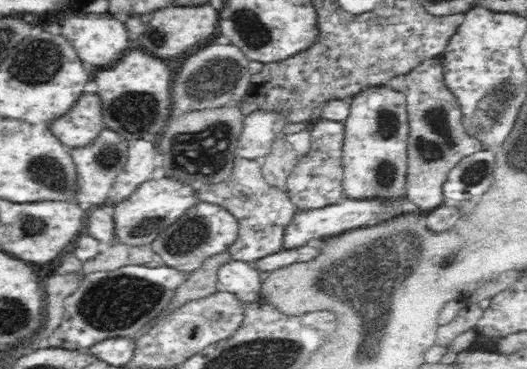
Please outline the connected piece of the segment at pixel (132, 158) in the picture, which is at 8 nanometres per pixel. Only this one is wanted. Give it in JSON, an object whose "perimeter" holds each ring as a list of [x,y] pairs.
{"perimeter":[[[129,140],[128,153],[125,168],[114,183],[111,201],[125,200],[140,184],[150,180],[152,172],[160,166],[160,153],[155,142]]]}

